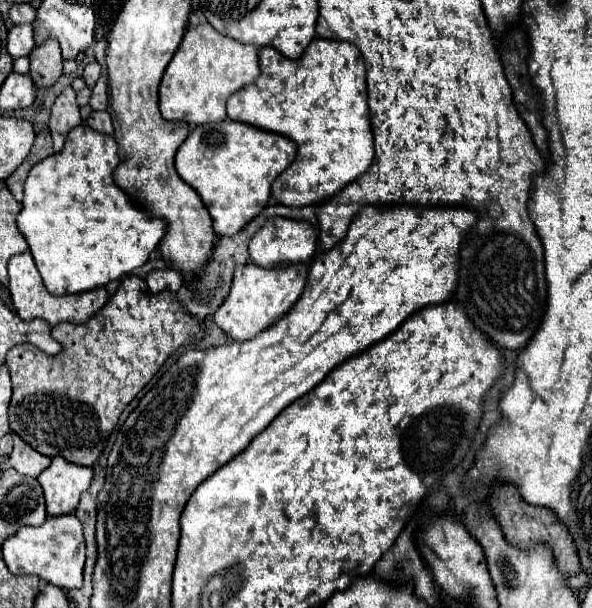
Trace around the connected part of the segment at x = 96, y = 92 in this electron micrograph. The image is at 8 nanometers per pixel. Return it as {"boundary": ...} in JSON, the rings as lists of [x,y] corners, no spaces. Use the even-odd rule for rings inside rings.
{"boundary":[[[103,70],[103,74],[101,74],[101,78],[97,80],[95,88],[91,90],[91,102],[89,102],[89,106],[91,106],[93,110],[107,110],[107,106],[109,106],[109,94],[107,94],[107,72],[105,72],[105,70]]]}

